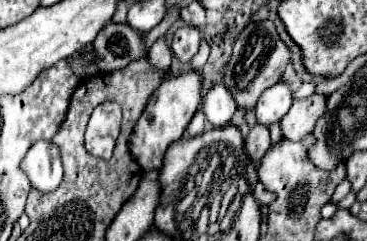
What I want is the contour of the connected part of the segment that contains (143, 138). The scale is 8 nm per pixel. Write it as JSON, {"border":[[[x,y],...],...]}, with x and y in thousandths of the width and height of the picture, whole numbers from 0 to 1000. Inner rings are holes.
{"border":[[[510,295],[482,320],[460,320],[417,378],[406,427],[395,436],[395,461],[384,469],[351,568],[351,627],[390,710],[417,710],[439,693],[450,627],[460,618],[460,602],[471,602],[499,568],[542,427],[548,427],[548,311],[537,295]]]}

